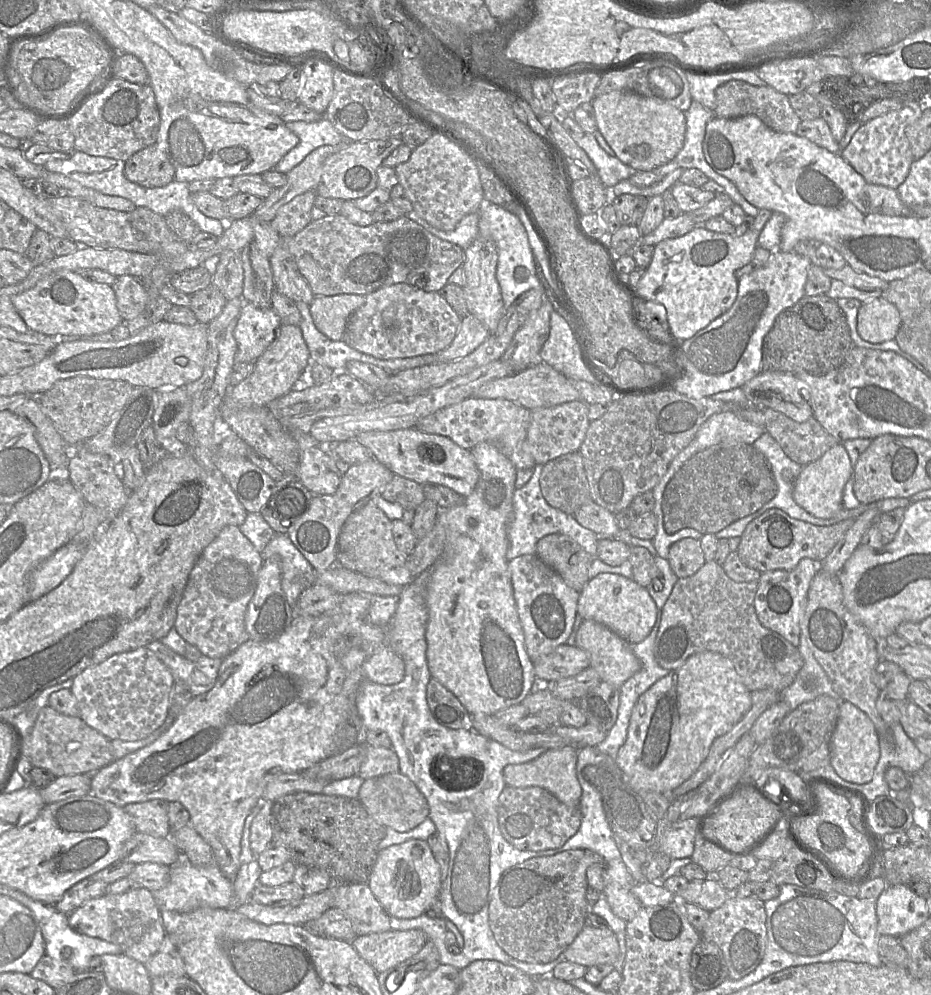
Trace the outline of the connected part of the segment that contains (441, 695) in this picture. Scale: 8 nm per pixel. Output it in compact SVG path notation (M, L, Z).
M433 678L427 685L426 700L439 724L450 729L472 730L471 714L452 692Z

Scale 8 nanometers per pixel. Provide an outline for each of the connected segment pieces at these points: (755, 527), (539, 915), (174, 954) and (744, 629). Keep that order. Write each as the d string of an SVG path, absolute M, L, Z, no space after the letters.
M771 508L752 520L745 528L737 552L741 561L761 573L783 569L793 570L801 559L821 562L840 541L856 518L848 518L828 526L817 526L795 519L778 508Z
M574 849L557 853L553 856L533 857L508 869L502 875L499 884L494 890L492 900L489 905L488 919L489 926L497 944L511 957L526 963L548 963L557 959L575 940L583 927L587 924L587 916L591 908L586 899L588 889L587 869L591 865L606 865L604 858L595 851L589 849Z
M167 935L159 951L145 962L144 966L151 979L166 974L186 976L185 963L177 950L177 946Z
M715 560L706 561L693 575L679 578L661 613L654 644L654 657L658 664L673 671L682 666L687 658L695 653L717 652L732 661L737 674L750 692L767 688L783 691L795 680L804 661L797 647L760 623L754 608L758 586L759 581L733 581Z

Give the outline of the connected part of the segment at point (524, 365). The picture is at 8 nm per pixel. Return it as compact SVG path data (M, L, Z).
M547 299L536 311L531 312L515 334L501 361L510 365L514 373L521 372L540 361L540 353L550 333L550 315L553 304Z

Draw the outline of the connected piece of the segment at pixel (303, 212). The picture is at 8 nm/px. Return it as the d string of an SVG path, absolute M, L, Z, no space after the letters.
M315 190L307 191L278 209L270 225L282 239L293 237L312 221L311 211L316 195Z

